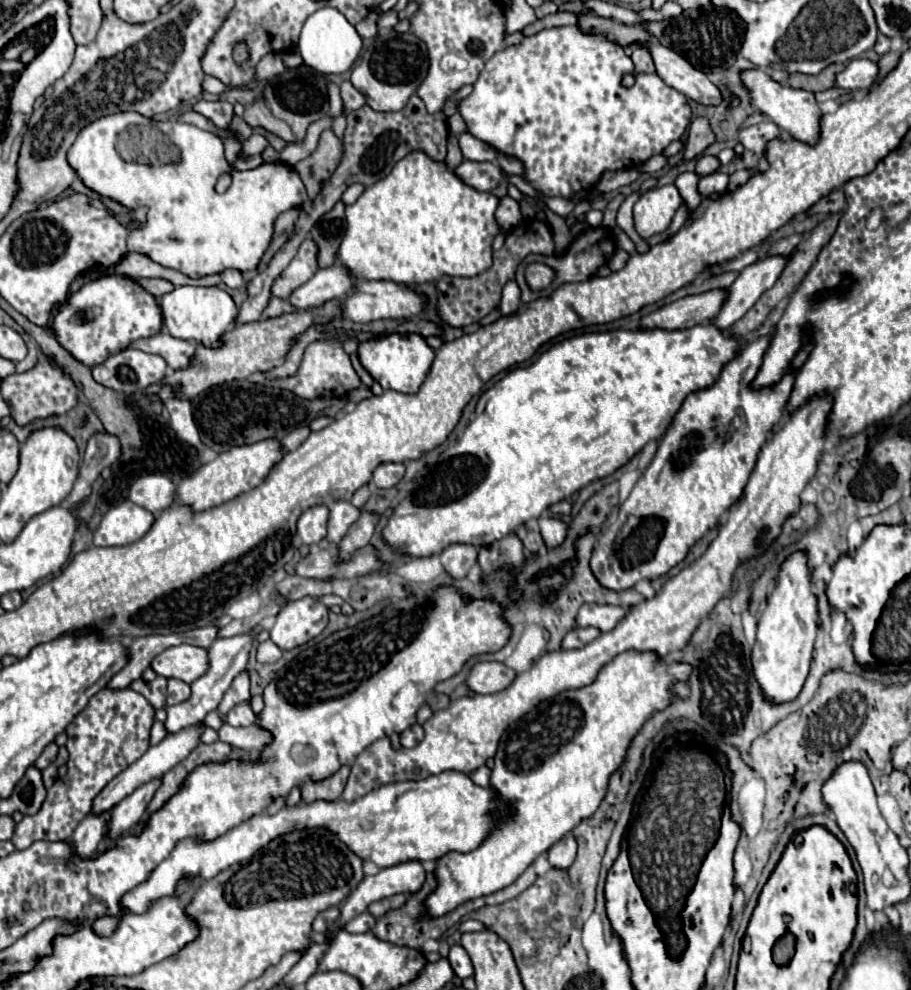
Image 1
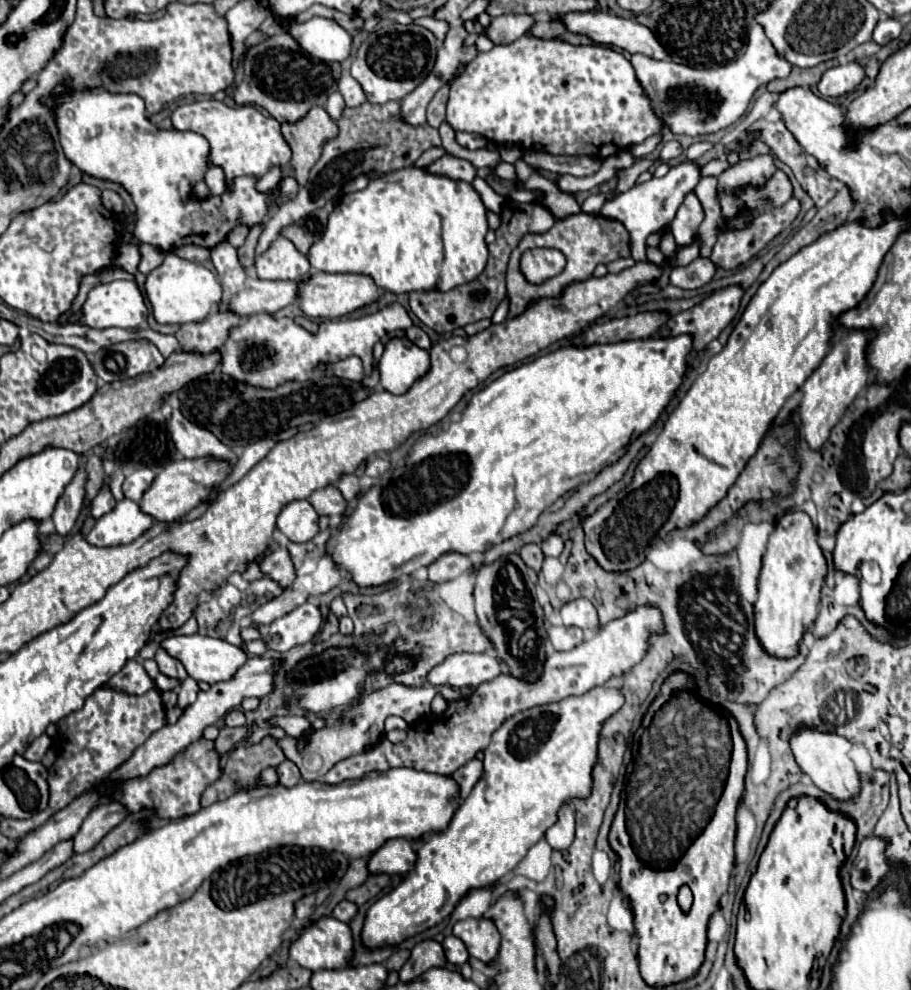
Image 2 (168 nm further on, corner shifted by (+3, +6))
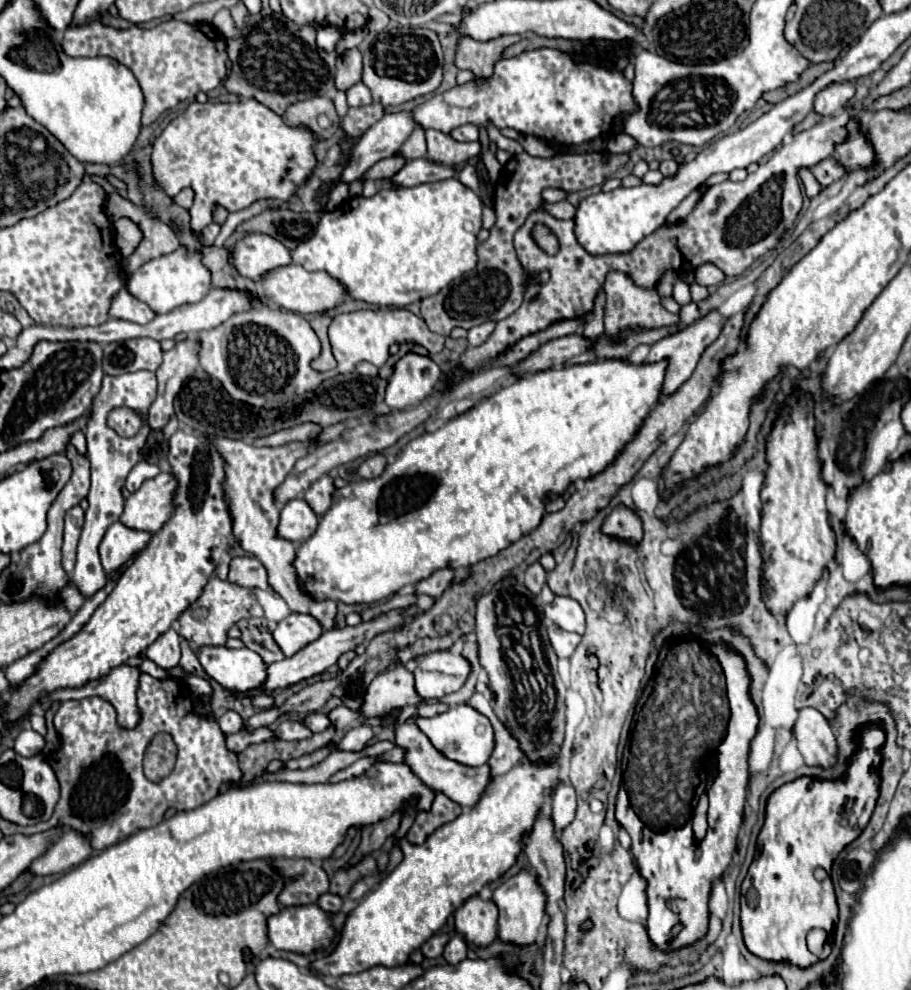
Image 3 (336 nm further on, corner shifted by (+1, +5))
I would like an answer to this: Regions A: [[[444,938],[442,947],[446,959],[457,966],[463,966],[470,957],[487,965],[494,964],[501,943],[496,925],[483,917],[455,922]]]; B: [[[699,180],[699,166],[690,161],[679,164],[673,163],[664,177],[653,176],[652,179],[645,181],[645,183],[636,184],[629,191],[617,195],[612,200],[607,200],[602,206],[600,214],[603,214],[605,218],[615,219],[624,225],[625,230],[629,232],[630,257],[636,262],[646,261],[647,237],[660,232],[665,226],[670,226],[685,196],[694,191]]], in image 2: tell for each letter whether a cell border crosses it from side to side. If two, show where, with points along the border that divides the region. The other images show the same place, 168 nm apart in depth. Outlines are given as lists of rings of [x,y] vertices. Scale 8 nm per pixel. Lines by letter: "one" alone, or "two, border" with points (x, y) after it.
A: two, border (450, 932), (464, 944), (470, 956)
B: one

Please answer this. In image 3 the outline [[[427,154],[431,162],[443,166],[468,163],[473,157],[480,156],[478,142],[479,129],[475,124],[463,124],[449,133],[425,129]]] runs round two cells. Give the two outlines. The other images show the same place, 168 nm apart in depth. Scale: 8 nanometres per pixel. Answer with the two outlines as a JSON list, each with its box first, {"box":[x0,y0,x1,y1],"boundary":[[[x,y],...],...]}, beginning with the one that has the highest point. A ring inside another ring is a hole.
[{"box":[448,124,479,142],"boundary":[[[463,124],[453,128],[448,134],[459,142],[474,142],[478,141],[479,129],[475,124]]]},{"box":[425,129,481,167],"boundary":[[[425,129],[427,154],[431,162],[443,166],[454,167],[454,165],[468,163],[473,157],[480,156],[481,146],[478,141],[459,142],[448,133],[440,130]]]}]

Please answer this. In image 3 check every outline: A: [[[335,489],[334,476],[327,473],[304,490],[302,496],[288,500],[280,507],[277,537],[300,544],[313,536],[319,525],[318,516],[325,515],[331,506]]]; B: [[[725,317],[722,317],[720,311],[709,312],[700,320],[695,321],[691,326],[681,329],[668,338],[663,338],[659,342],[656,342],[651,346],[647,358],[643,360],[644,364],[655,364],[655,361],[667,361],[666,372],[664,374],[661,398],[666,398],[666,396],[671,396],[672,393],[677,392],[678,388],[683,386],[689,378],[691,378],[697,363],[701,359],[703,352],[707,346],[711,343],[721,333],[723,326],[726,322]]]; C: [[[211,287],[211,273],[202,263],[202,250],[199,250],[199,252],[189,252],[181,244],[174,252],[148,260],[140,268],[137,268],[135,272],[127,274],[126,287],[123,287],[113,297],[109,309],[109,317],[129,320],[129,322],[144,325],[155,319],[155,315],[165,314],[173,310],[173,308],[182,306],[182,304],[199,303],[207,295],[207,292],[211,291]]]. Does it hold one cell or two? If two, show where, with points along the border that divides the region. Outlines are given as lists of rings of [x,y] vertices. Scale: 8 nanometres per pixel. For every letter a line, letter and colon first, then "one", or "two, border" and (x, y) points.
A: two, border (301, 496), (309, 506), (318, 515)
B: one
C: two, border (126, 287), (136, 299), (140, 299), (156, 314)

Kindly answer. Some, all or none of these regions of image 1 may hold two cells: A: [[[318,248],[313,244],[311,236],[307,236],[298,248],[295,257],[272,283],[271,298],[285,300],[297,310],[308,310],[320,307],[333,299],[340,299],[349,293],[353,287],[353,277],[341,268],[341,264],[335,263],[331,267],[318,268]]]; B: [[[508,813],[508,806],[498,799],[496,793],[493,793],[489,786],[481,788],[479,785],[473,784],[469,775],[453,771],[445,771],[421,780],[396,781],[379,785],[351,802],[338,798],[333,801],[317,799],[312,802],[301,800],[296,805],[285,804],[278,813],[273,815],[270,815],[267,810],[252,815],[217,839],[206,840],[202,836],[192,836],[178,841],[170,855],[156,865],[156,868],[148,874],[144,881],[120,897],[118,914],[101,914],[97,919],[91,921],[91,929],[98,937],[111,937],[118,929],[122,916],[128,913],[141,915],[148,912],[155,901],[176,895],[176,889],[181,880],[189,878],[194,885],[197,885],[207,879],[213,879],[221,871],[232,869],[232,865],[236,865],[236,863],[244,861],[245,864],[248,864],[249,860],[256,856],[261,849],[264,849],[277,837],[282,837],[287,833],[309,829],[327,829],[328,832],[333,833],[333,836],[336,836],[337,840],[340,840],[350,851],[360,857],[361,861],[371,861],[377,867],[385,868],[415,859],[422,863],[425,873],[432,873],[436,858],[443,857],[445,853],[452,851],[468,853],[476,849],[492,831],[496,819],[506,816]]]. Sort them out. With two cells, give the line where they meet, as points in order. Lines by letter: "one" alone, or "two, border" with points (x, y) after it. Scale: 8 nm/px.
A: two, border (319, 268), (308, 280), (300, 284), (284, 299)
B: one

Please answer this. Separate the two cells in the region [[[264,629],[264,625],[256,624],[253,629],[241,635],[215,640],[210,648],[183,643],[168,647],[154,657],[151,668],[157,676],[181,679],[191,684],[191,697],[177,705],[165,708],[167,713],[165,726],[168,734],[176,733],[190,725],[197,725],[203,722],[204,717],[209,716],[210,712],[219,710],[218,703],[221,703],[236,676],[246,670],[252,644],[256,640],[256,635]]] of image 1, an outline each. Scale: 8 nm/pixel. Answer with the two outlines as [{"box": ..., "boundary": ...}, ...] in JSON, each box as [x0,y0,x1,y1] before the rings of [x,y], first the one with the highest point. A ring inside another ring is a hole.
[{"box":[165,624,264,734],"boundary":[[[256,624],[253,629],[248,630],[246,633],[217,639],[213,642],[213,645],[210,645],[210,648],[208,648],[209,669],[207,673],[204,673],[203,677],[196,679],[191,684],[191,697],[177,705],[166,706],[165,708],[167,713],[165,726],[168,734],[176,733],[190,725],[197,725],[203,722],[204,717],[209,716],[210,712],[217,712],[216,709],[219,710],[218,703],[221,703],[236,676],[246,670],[249,660],[248,655],[250,655],[250,649],[253,647],[252,644],[256,640],[256,635],[264,629],[264,625]]]},{"box":[151,643,209,684],"boundary":[[[183,643],[168,647],[154,657],[151,668],[157,676],[192,684],[209,669],[208,648]]]}]

